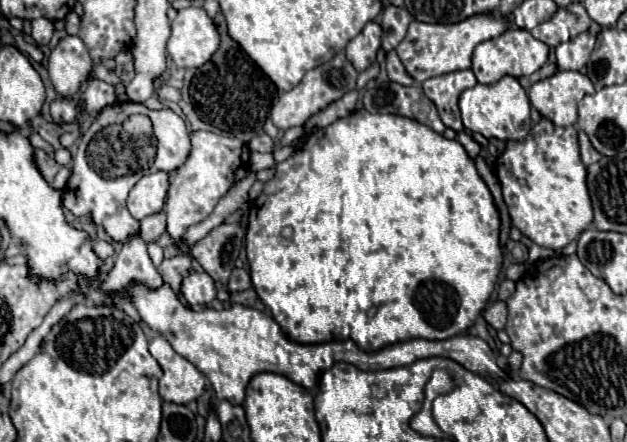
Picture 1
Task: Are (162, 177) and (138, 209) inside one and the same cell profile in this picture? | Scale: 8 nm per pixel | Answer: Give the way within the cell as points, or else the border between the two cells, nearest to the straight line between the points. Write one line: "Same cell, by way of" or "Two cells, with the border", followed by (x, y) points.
Same cell, by way of (156, 185)

